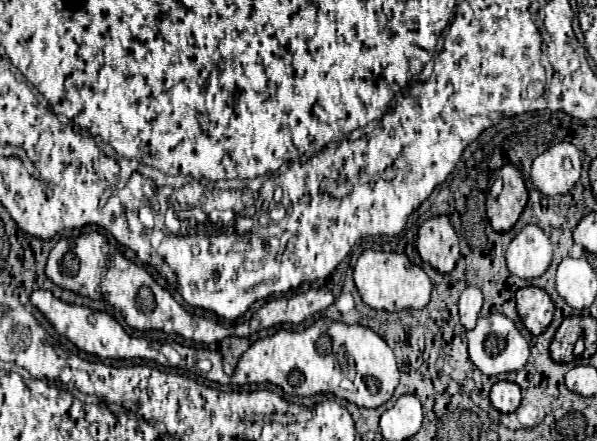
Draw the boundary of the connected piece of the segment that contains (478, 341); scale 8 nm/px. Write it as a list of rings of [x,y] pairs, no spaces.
[[[490,314],[486,318],[478,318],[478,324],[468,334],[468,352],[474,366],[484,374],[510,374],[518,372],[528,364],[530,358],[530,346],[520,334],[520,330],[514,326],[512,320],[508,320],[504,314]]]

